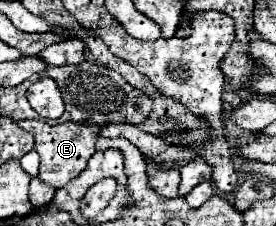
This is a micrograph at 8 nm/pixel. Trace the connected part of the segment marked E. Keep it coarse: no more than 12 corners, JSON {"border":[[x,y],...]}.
{"border":[[21,120],[39,180],[63,188],[87,168],[101,126]]}

